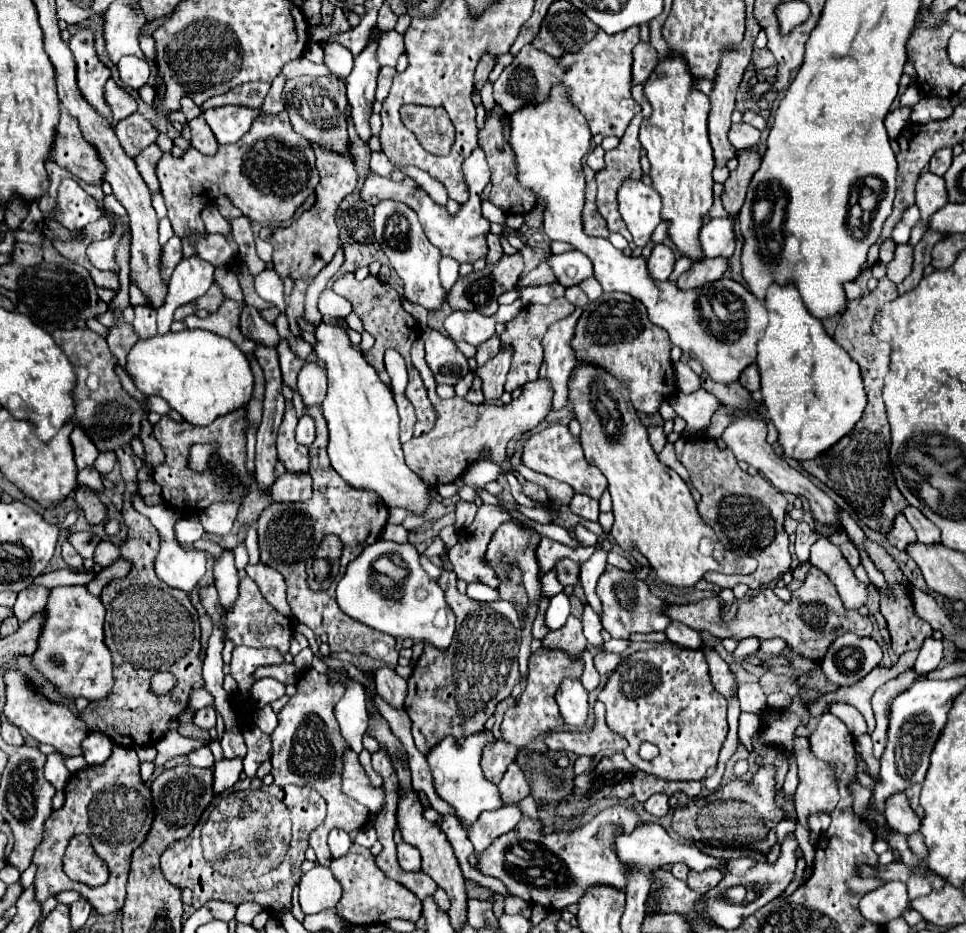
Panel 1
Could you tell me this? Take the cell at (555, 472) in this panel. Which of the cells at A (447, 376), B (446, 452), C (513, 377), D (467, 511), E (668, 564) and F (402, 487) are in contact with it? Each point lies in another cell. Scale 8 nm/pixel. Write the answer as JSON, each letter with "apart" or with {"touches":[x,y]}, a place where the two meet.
{"A":"apart","B":{"touches":[534,430]},"C":"apart","D":"apart","E":{"touches":[592,462]},"F":"apart"}

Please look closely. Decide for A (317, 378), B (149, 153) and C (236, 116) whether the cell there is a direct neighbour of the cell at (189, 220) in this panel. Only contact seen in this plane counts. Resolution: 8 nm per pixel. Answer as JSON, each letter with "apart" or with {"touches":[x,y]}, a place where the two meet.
{"A":"apart","B":{"touches":[155,172]},"C":{"touches":[244,134]}}

